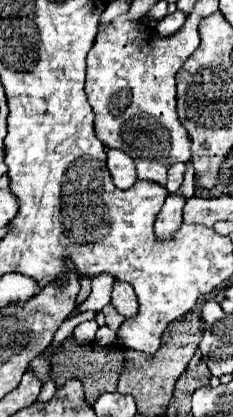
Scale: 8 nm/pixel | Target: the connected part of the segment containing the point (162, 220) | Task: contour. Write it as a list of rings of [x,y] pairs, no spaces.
[[[176,192],[176,194],[170,194],[156,218],[156,224],[154,224],[154,234],[158,240],[172,240],[172,234],[176,234],[182,226],[182,208],[184,208],[184,202],[186,198]]]

